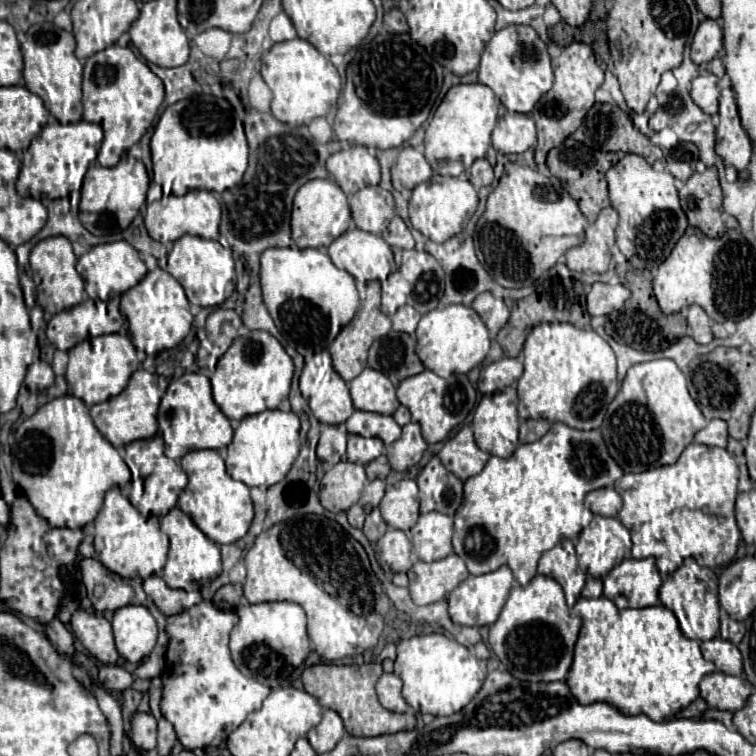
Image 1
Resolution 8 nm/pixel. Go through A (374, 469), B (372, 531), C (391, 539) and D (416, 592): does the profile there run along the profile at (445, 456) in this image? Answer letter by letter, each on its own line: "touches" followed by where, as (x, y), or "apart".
A: apart
B: apart
C: apart
D: apart

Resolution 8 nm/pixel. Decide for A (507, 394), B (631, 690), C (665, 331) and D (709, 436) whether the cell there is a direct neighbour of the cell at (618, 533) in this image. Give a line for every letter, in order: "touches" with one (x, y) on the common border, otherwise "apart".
A: apart
B: touches (596, 577)
C: apart
D: apart

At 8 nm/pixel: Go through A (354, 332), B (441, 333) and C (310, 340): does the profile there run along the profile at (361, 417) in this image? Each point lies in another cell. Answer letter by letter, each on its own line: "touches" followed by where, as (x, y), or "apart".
A: apart
B: apart
C: apart

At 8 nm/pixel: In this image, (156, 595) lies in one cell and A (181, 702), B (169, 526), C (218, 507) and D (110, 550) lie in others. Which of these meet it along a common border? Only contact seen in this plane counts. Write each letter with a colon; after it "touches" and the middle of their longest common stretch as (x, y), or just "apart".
A: touches (186, 610)
B: touches (176, 588)
C: apart
D: touches (151, 575)

